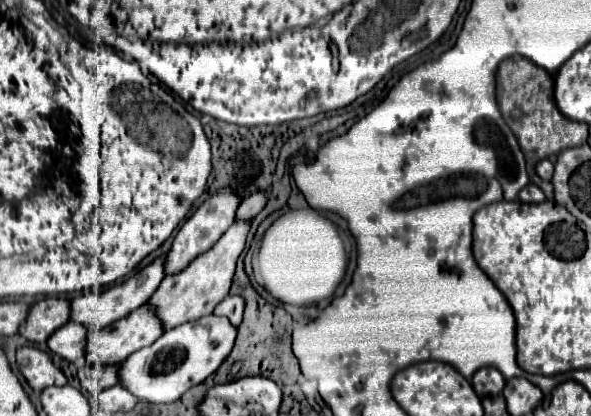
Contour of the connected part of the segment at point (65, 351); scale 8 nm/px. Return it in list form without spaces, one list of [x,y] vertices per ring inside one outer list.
[[[65,323],[63,327],[59,327],[49,339],[47,339],[47,347],[51,353],[59,355],[65,361],[77,363],[83,359],[83,347],[85,347],[85,337],[87,337],[87,327],[79,325],[79,323]]]

